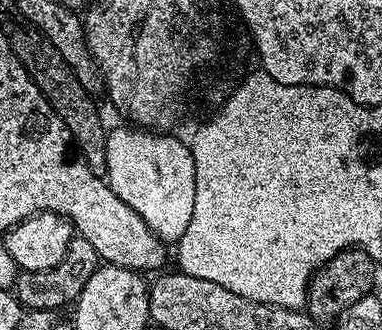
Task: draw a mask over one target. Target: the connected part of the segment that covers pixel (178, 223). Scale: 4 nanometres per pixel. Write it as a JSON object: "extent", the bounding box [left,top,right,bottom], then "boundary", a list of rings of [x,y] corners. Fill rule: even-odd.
{"extent":[105,126,196,243],"boundary":[[[135,126],[123,127],[113,130],[112,137],[106,142],[106,164],[105,180],[111,191],[133,208],[164,243],[176,243],[185,234],[185,229],[189,228],[196,196],[196,165],[193,164],[190,145],[167,132],[148,131]]]}

